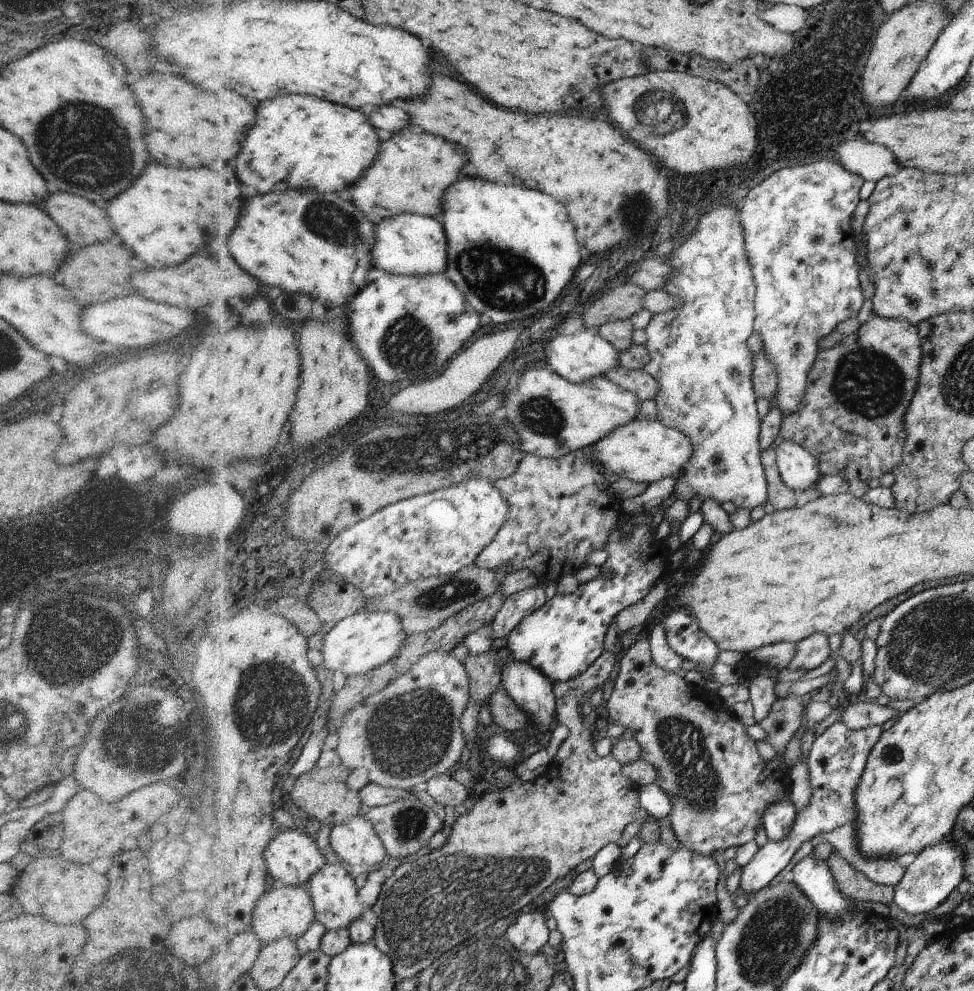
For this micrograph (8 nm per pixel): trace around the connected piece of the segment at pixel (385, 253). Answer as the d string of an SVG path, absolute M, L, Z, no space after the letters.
M404 213L391 219L380 220L377 224L378 246L374 262L378 269L395 275L446 274L449 269L448 254L451 242L446 225L439 217Z

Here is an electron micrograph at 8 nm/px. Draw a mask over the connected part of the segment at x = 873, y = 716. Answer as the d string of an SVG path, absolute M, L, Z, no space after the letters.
M861 697L852 698L844 703L845 710L842 713L842 722L852 730L865 729L876 725L882 726L888 720L898 720L904 712L880 705L876 700L865 702Z

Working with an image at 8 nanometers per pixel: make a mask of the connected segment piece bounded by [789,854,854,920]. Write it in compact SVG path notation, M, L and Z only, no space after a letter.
M810 854L793 867L789 877L811 899L820 915L834 920L836 917L842 916L846 911L853 910L854 902L847 899L840 892L834 875L827 865L827 861L815 859Z

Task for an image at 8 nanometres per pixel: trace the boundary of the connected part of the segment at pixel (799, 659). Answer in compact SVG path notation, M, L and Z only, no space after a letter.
M814 633L803 641L797 642L796 654L788 668L793 671L798 668L805 668L809 671L824 664L828 660L828 656L830 656L828 636Z

